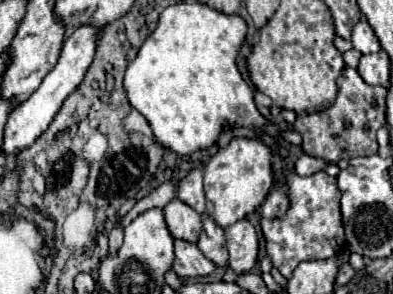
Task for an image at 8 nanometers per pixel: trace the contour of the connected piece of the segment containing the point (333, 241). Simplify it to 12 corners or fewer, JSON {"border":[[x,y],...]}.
{"border":[[324,170],[286,174],[290,210],[262,218],[282,276],[344,248],[340,190]]}

